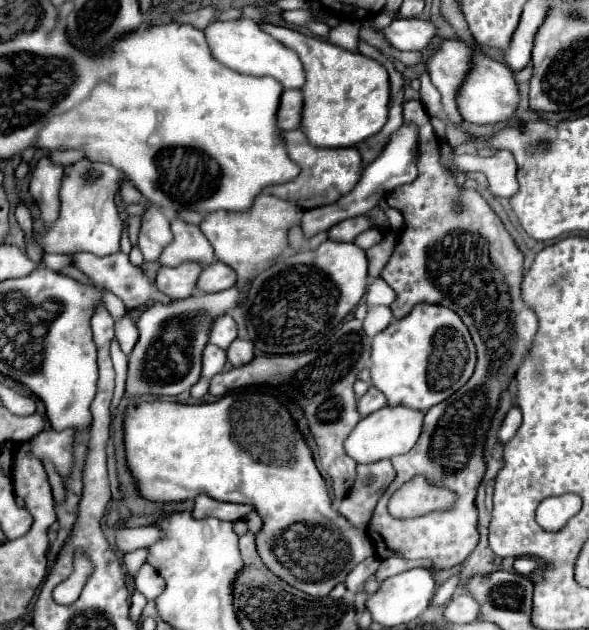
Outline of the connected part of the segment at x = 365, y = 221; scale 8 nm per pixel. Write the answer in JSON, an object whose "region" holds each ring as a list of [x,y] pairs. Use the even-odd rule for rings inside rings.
{"region":[[[361,215],[361,217],[353,217],[353,219],[347,219],[347,221],[341,221],[339,225],[331,227],[327,231],[327,235],[333,241],[353,241],[361,231],[371,229],[371,227],[373,227],[371,217],[369,215]]]}

